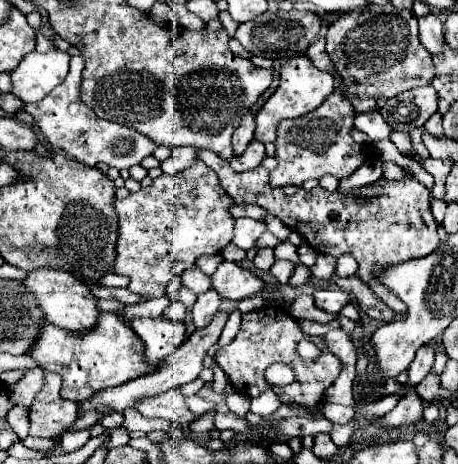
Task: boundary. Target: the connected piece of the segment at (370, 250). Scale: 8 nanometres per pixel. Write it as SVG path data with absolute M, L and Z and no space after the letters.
M202 149L198 159L216 171L222 189L234 199L234 203L260 205L270 215L276 215L288 229L298 231L322 255L340 257L344 253L352 253L352 257L358 261L356 277L362 277L376 297L382 299L396 315L406 315L406 305L398 301L394 293L386 291L376 279L372 279L372 267L380 263L392 265L408 261L410 257L426 257L440 245L438 225L430 213L430 191L418 179L414 179L412 173L408 173L402 181L380 179L376 185L382 187L382 197L360 205L352 195L340 195L338 191L328 193L322 187L312 191L302 187L270 187L268 171L264 167L236 173L214 151Z

